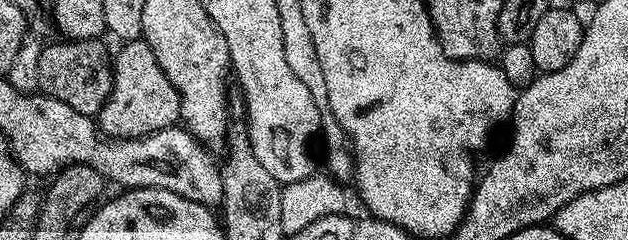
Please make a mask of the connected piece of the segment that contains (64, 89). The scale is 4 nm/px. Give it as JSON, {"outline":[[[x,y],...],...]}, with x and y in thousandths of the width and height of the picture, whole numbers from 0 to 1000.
{"outline":[[[161,163],[94,171],[94,183],[75,179],[64,225],[64,371],[72,396],[115,442],[115,458],[127,458],[127,475],[154,488],[182,358],[177,204],[169,204]]]}

